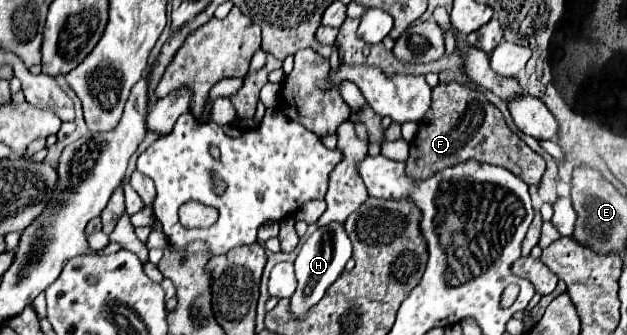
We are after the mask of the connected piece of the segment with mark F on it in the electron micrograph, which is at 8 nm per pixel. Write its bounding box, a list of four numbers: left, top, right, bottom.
[405,81,546,185]

